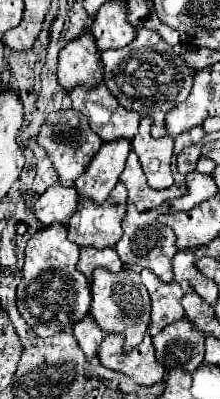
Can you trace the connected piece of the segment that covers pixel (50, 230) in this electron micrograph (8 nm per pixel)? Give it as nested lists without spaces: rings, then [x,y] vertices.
[[[60,223],[40,229],[36,235],[30,237],[30,241],[26,245],[26,263],[22,269],[22,281],[16,289],[16,307],[18,307],[18,313],[24,317],[26,325],[42,339],[58,335],[66,327],[70,329],[74,323],[84,319],[90,311],[90,283],[76,269],[78,251],[80,251],[80,247],[76,243],[68,241],[68,237],[66,237],[66,225],[60,225]]]

